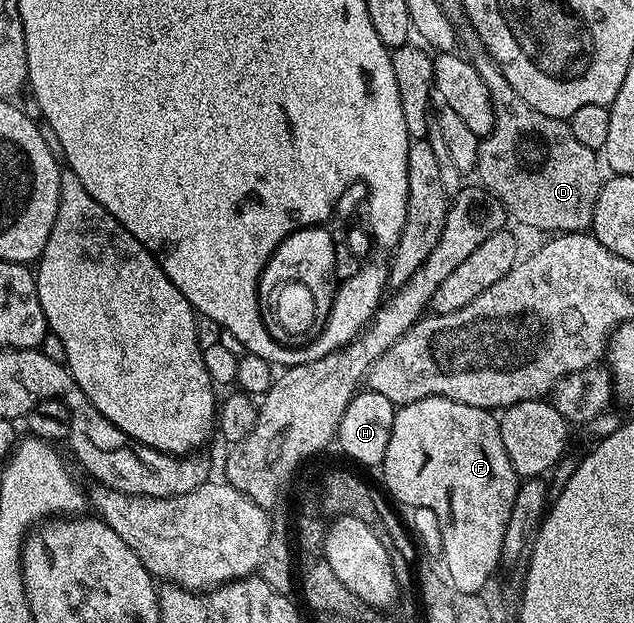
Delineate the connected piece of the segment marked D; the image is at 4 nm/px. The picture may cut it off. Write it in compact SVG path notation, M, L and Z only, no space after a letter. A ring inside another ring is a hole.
M475 47L469 53L469 60L485 79L485 87L489 87L491 102L495 108L495 126L489 135L479 142L479 164L477 176L479 175L482 188L498 199L508 214L515 217L523 225L531 229L544 229L547 235L558 235L560 233L582 233L590 230L593 219L593 207L597 203L597 195L601 191L605 177L599 174L601 161L596 150L585 147L574 136L570 124L564 118L541 115L541 111L533 111L509 87L509 79L499 69L499 65L487 54L482 47Z

